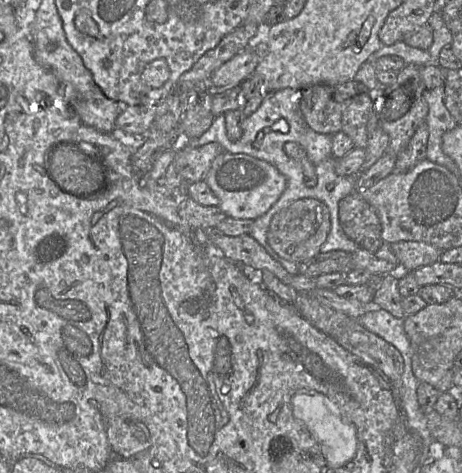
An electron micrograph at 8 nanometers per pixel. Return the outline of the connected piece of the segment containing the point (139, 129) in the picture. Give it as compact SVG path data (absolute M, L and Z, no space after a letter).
M154 105L127 106L117 117L115 129L121 130L132 136L144 136L152 128L152 123L157 114Z

